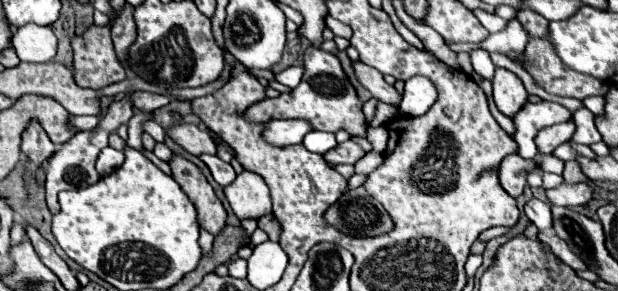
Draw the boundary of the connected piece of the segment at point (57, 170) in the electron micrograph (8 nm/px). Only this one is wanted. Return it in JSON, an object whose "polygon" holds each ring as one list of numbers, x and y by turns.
{"polygon":[[124,96,120,102,114,102,114,106,108,106,108,112,100,118,100,124,94,130,88,132,76,132,68,142,60,144,58,150,54,152,52,158,46,160,46,202,52,214,60,212,60,204,58,204,58,192,62,190,78,190,78,188,86,188,92,186,100,180,100,174,94,168,96,156,100,154,102,148,108,146,108,136,112,132,118,130,120,124,128,124,128,120,134,116,132,112,132,102,128,96]]}

